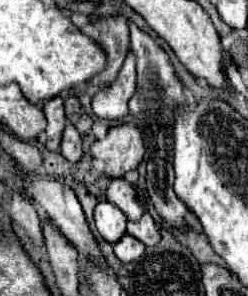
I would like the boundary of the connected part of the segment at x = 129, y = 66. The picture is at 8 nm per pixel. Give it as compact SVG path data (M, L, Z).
M128 52L114 84L102 88L92 98L92 110L98 118L118 120L128 114L128 100L136 90L136 58Z

